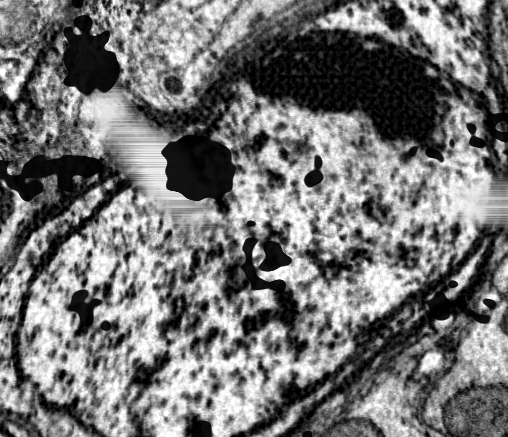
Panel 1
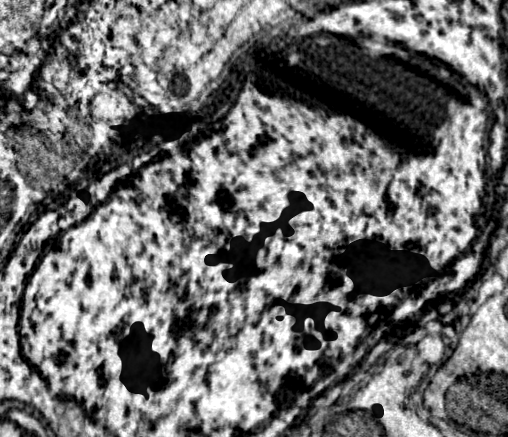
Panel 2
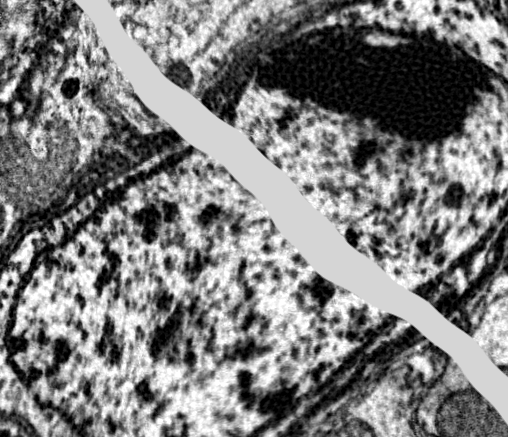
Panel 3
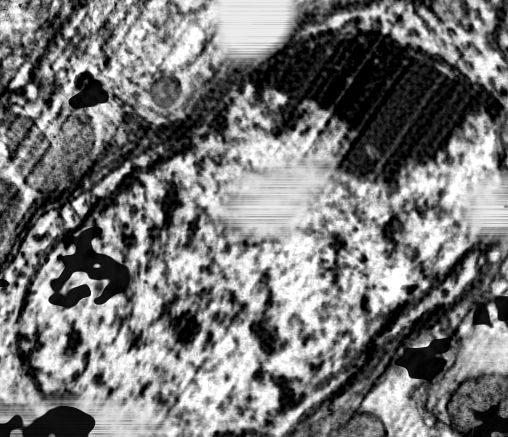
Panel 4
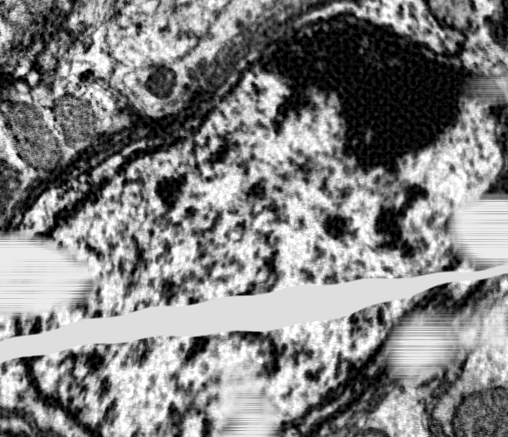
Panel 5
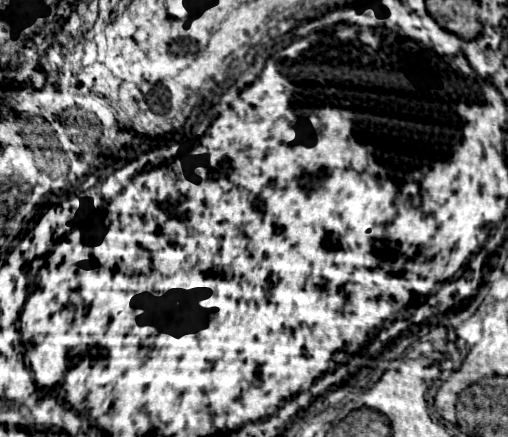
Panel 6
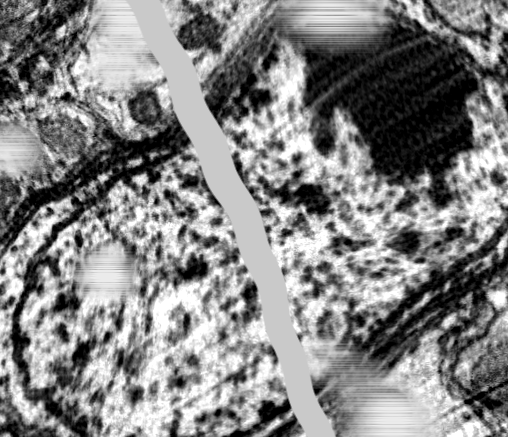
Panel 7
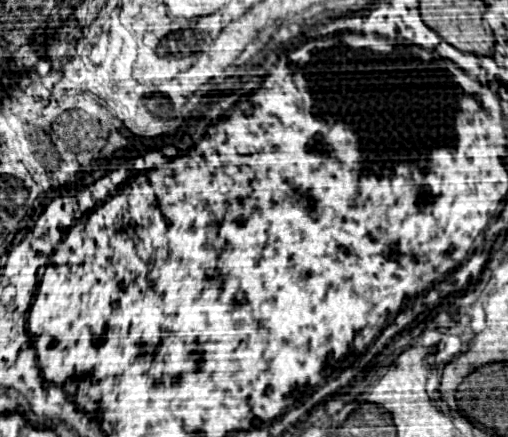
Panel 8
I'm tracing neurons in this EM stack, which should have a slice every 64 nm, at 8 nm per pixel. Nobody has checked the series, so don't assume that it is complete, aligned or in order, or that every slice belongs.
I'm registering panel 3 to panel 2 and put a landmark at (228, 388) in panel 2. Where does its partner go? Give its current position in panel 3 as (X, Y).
(207, 405)

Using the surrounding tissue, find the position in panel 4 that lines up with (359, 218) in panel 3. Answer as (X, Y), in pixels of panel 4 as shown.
(346, 232)

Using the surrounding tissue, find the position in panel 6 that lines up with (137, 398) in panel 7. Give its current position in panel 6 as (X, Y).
(163, 382)

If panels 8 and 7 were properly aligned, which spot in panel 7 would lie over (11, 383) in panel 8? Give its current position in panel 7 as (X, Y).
(0, 392)

